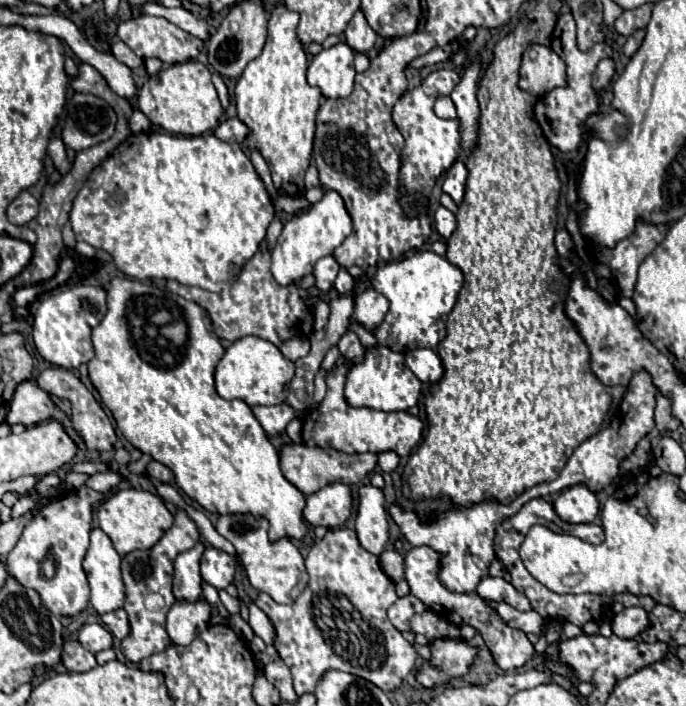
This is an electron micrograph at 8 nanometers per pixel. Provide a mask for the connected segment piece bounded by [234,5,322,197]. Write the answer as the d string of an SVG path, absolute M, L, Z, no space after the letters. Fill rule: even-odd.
M284 5L276 7L268 21L268 39L260 57L250 61L240 75L234 95L238 119L250 129L242 147L256 149L266 159L278 195L304 195L304 173L312 161L316 113L322 93L306 81L306 53L296 37L298 15Z

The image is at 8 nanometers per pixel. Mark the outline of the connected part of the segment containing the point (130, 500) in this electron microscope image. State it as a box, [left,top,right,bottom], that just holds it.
[98,489,172,555]

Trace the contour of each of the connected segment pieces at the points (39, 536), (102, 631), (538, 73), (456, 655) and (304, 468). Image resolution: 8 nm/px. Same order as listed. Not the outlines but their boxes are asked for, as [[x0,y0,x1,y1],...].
[[6,487,102,617],[78,623,112,653],[518,45,566,97],[416,639,478,689],[280,443,378,495]]

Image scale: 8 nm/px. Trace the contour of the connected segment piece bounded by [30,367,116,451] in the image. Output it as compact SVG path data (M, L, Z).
M50 367L40 371L38 377L30 379L34 385L38 385L40 389L44 389L46 393L52 393L60 399L68 399L72 403L72 427L78 431L78 435L82 437L84 445L92 451L112 451L114 441L116 441L116 431L108 419L108 415L104 413L104 409L98 405L98 401L94 399L94 395L84 387L84 383L68 369L60 369L60 367Z

